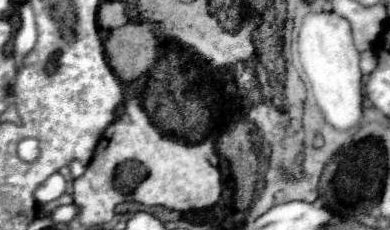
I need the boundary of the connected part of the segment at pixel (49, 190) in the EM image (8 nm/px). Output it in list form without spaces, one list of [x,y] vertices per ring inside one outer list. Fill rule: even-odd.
[[[56,172],[56,174],[48,176],[48,178],[36,188],[34,200],[36,200],[38,206],[42,206],[42,204],[46,204],[46,202],[50,202],[50,200],[60,198],[64,192],[66,192],[66,180],[64,180],[64,176],[62,176],[60,172]]]

